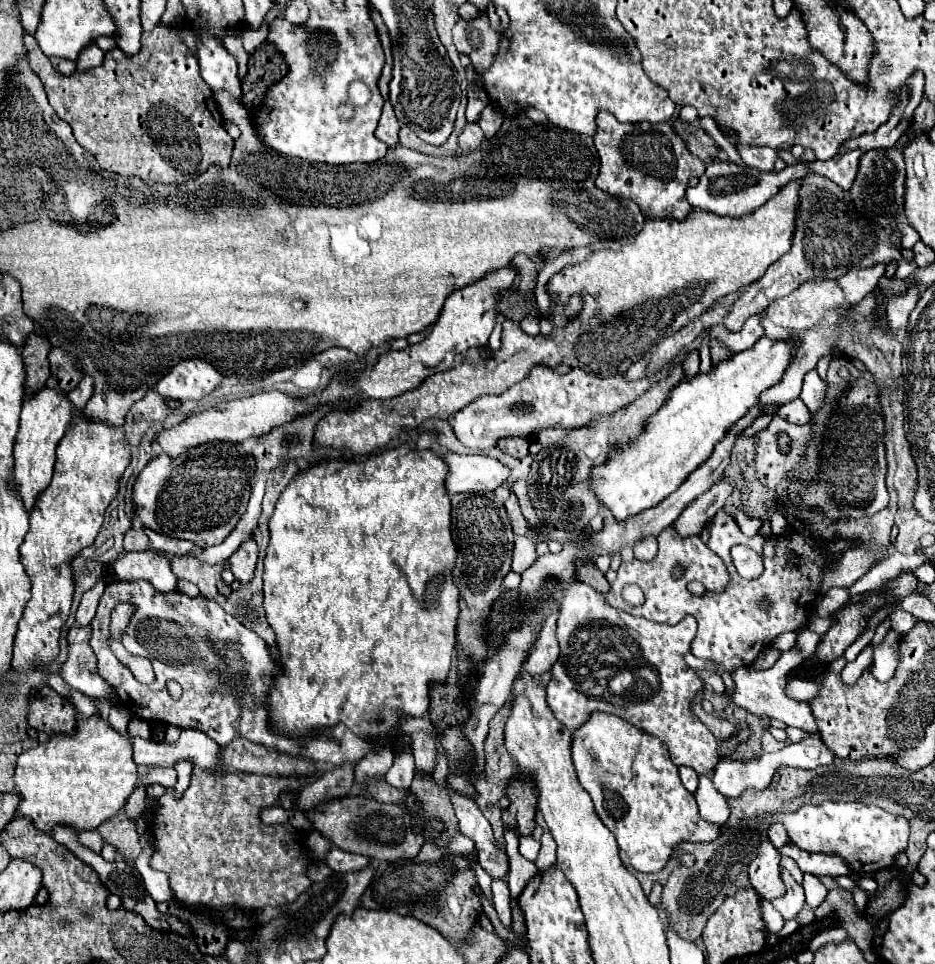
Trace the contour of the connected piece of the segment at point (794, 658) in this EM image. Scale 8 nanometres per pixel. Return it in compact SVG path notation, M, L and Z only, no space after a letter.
M805 630L797 636L797 644L793 650L787 650L783 652L783 656L775 662L773 668L765 670L765 672L755 672L753 668L741 668L741 670L735 670L731 674L735 686L733 686L733 692L723 692L723 696L729 698L729 702L733 702L735 706L741 706L743 710L755 714L755 716L761 716L761 714L767 714L775 720L781 720L785 722L787 726L795 726L795 728L801 728L809 734L817 734L817 722L813 718L813 712L809 710L809 704L805 702L797 702L797 700L791 700L785 696L785 686L787 686L787 680L789 680L789 674L791 670L795 670L805 658L809 658L813 652L815 652L815 646L819 644L819 634L813 634L811 630Z

